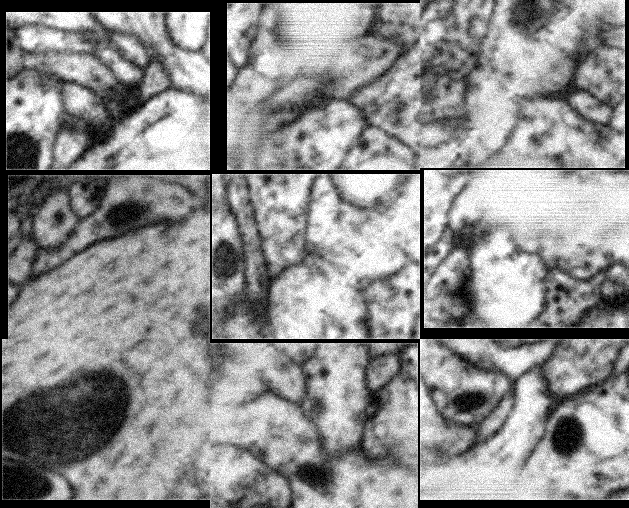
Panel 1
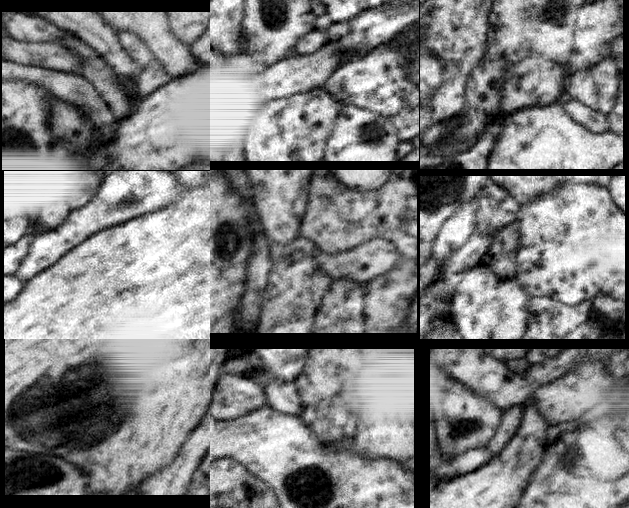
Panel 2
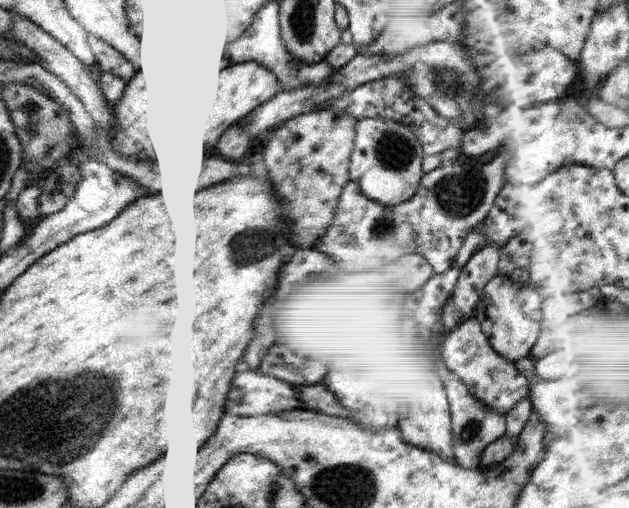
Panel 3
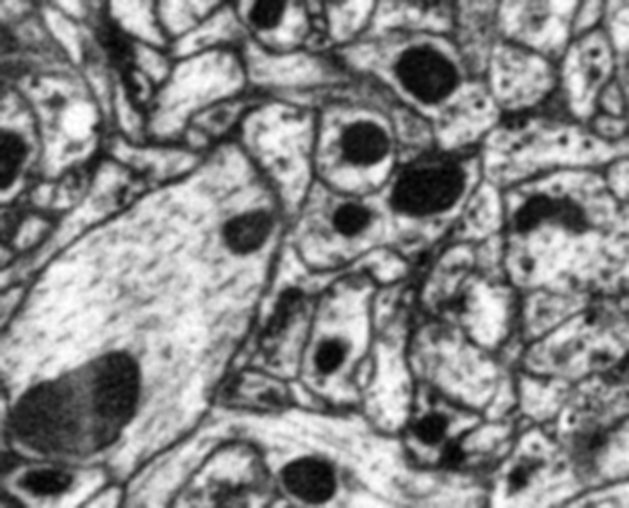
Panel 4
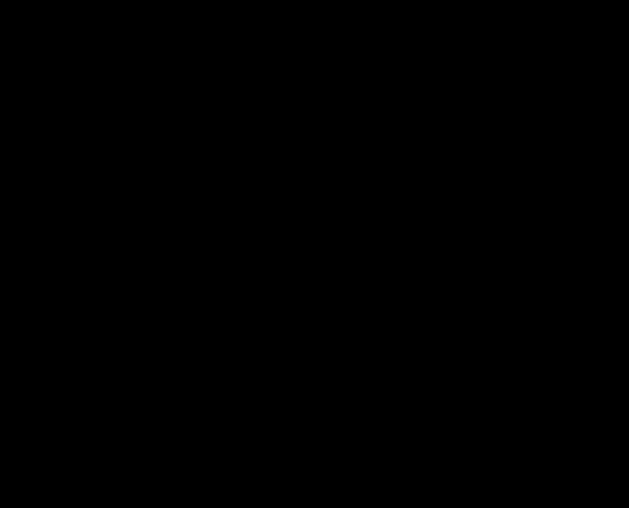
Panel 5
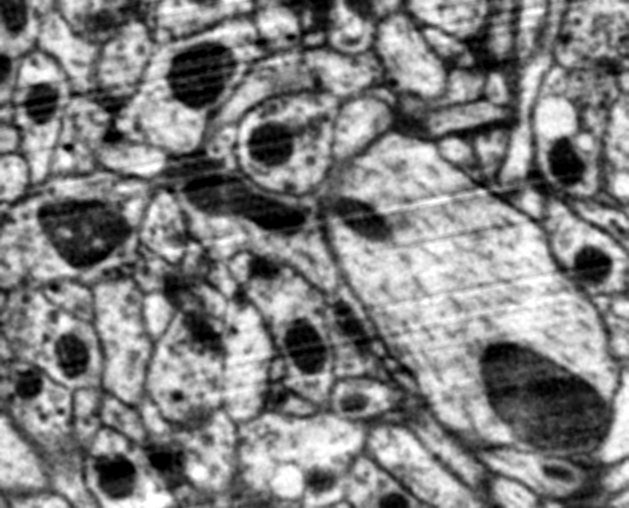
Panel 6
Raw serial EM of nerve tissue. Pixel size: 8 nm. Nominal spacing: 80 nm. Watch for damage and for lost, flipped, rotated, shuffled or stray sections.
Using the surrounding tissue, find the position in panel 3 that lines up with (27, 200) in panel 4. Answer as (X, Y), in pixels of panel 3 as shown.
(9, 206)

